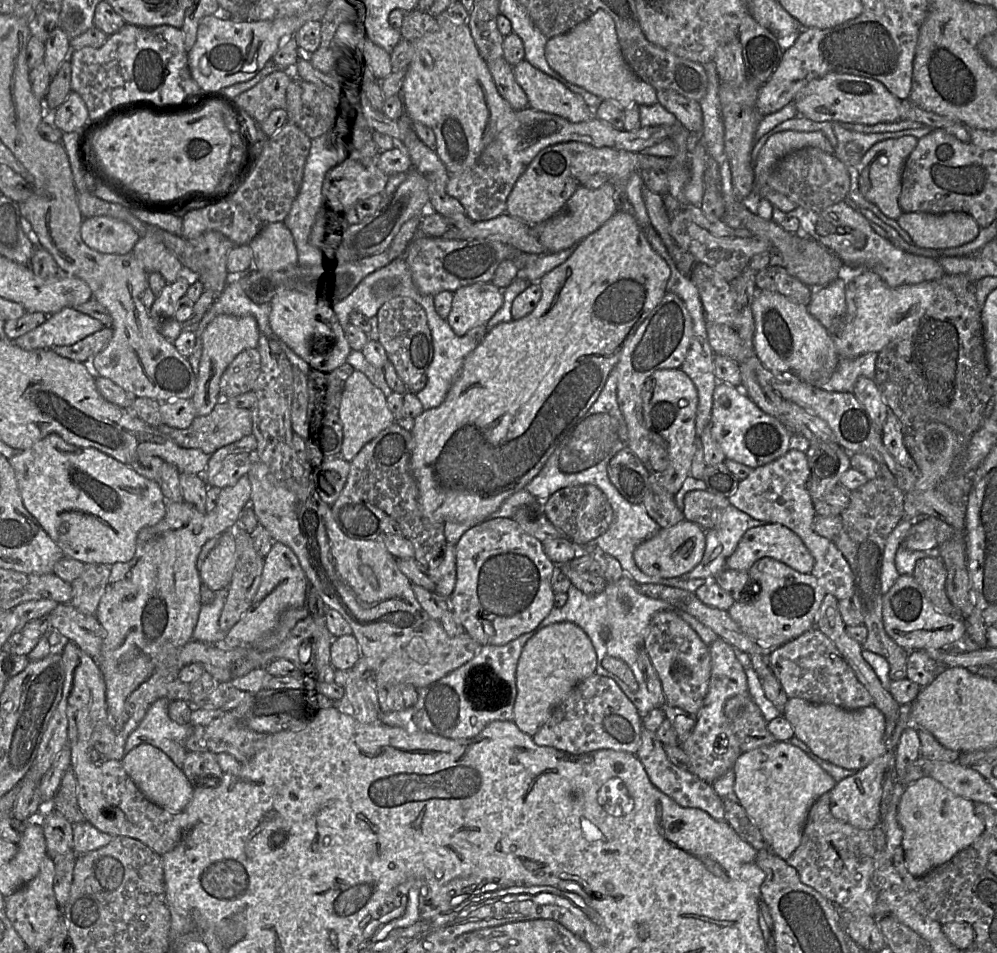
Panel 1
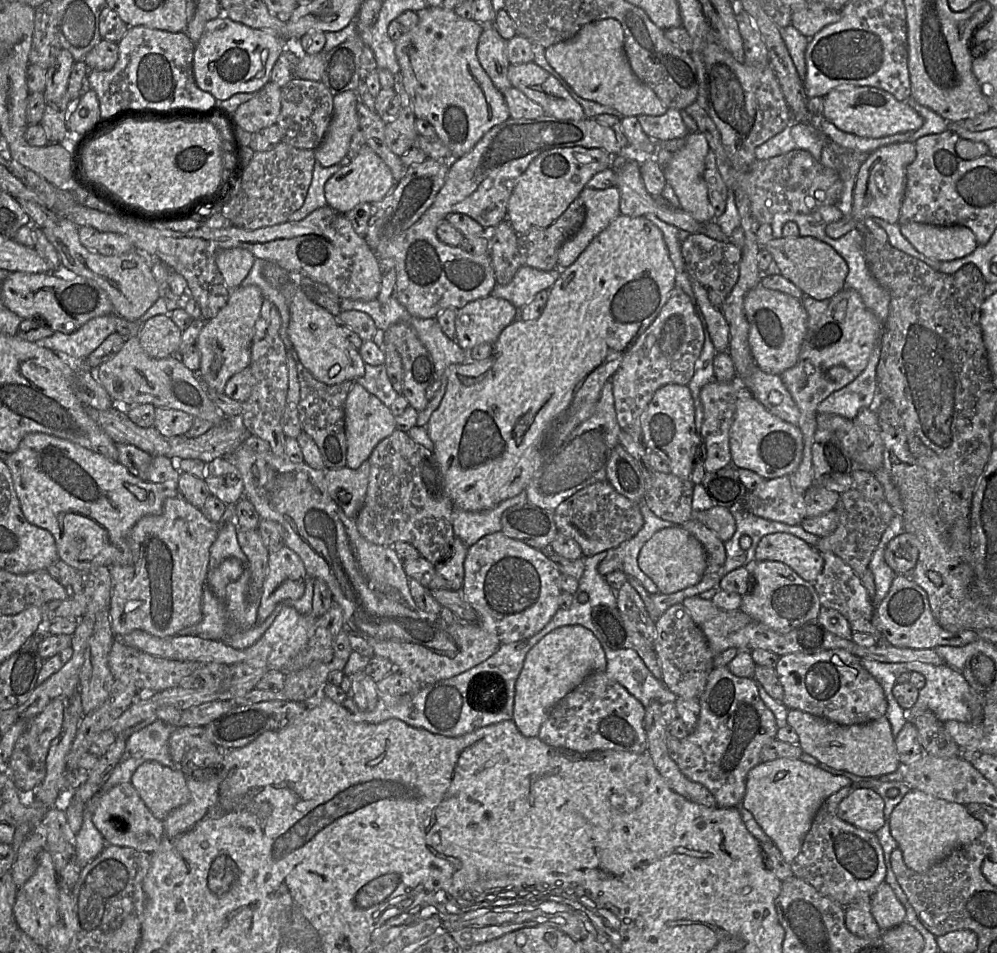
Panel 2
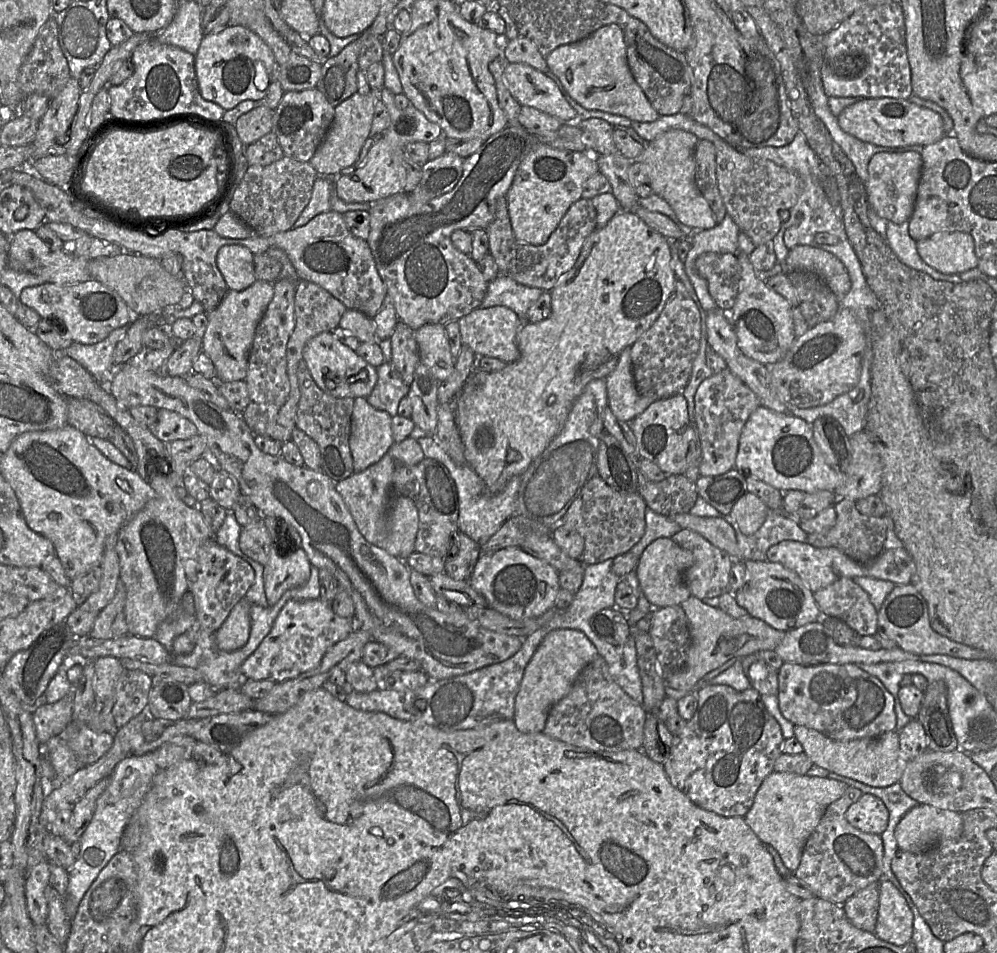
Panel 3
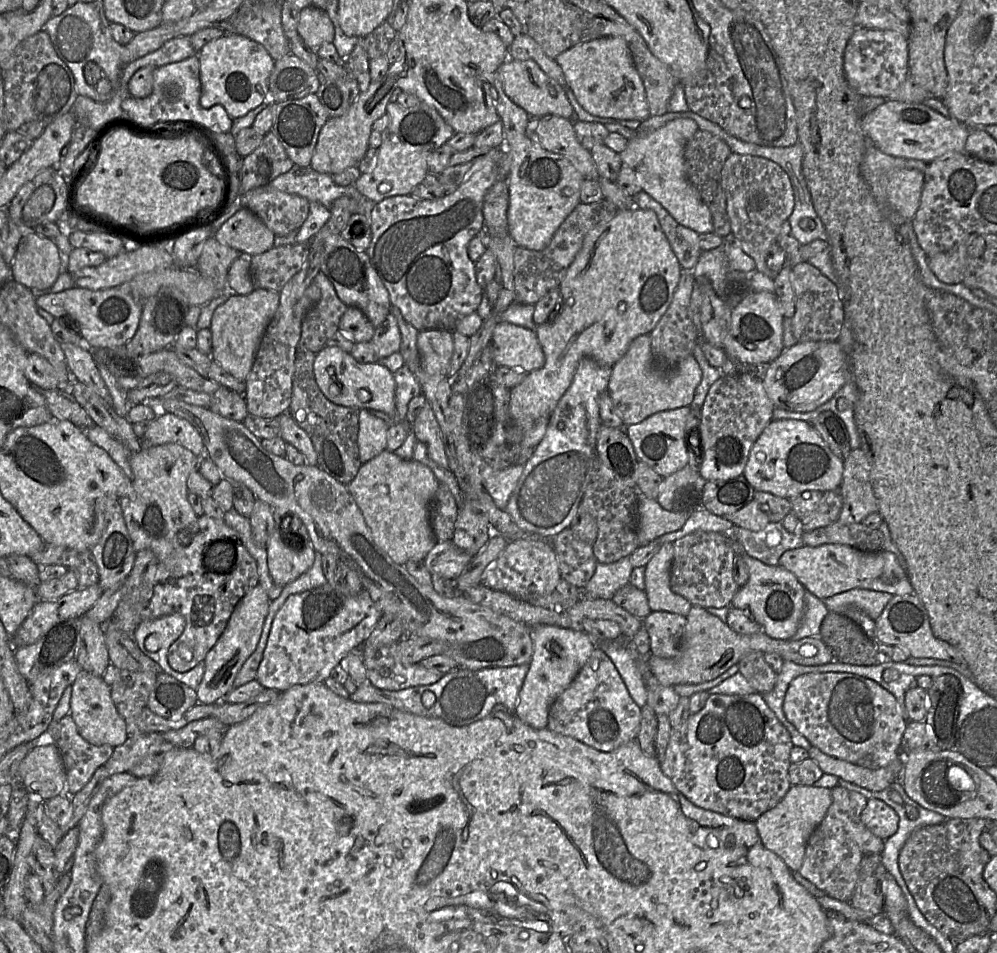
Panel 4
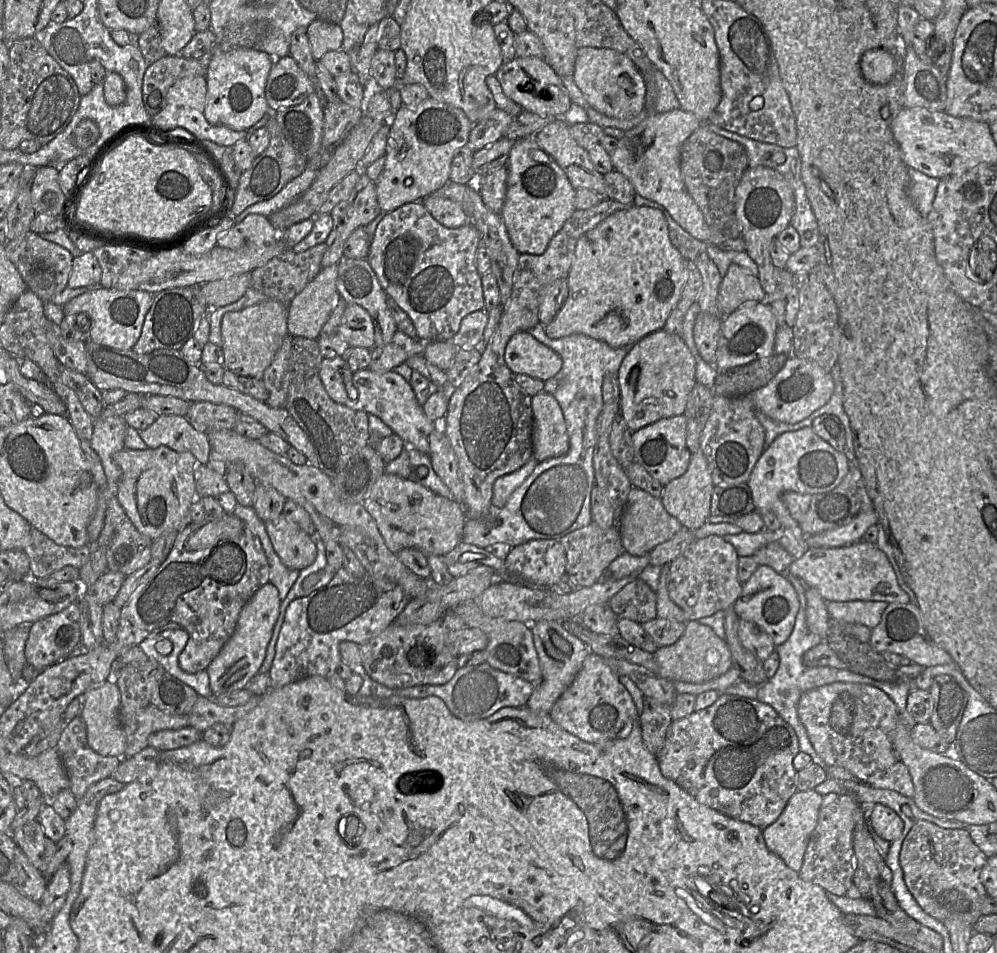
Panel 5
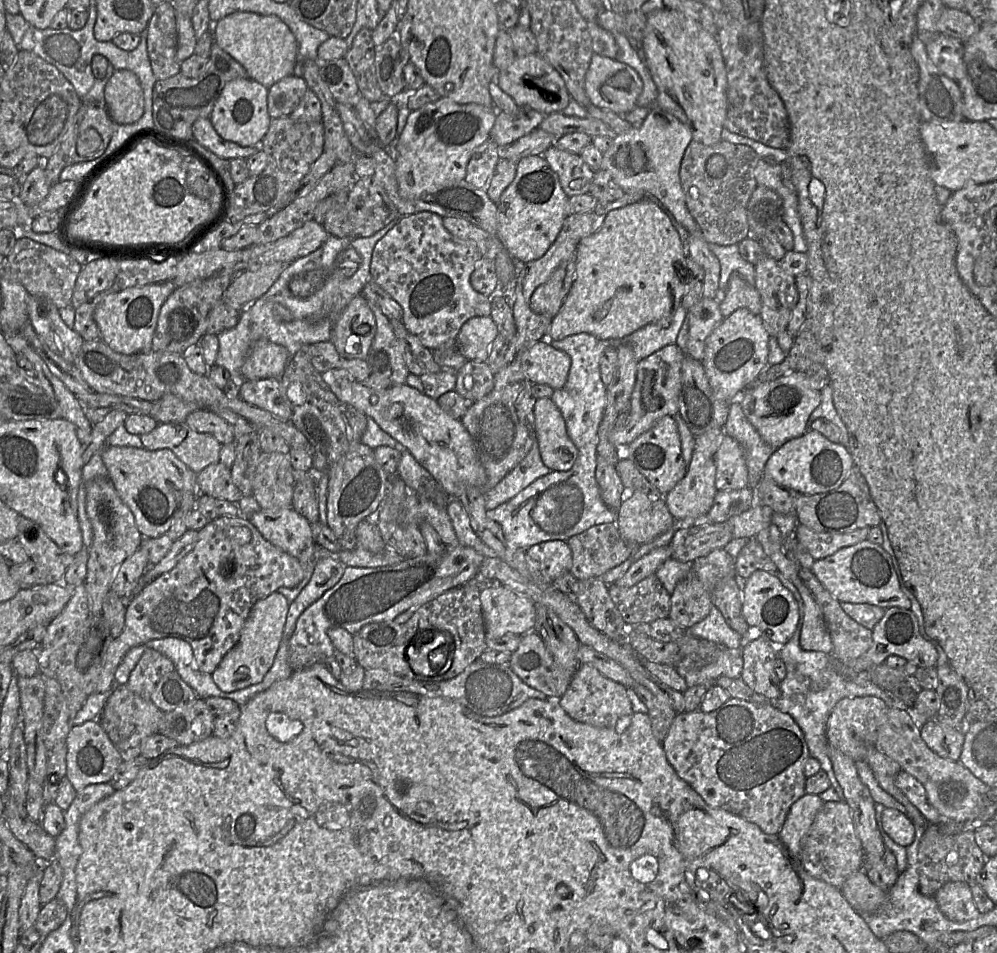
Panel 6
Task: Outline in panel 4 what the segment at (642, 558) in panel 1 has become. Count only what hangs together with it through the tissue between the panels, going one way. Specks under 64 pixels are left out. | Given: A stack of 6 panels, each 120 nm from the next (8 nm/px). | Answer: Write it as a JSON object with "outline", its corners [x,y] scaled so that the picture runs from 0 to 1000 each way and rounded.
{"outline":[[[668,569],[647,593],[646,620],[653,641],[667,641],[689,646],[692,632],[672,617],[675,571]]]}

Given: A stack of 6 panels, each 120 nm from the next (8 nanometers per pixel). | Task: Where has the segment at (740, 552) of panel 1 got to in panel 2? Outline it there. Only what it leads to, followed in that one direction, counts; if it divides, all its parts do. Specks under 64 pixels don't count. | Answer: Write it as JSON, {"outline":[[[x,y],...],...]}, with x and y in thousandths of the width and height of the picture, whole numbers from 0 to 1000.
{"outline":[[[775,559],[767,561],[761,568],[757,577],[757,590],[780,589],[792,595],[805,609],[815,612],[825,596],[823,580],[806,567],[790,559]]]}

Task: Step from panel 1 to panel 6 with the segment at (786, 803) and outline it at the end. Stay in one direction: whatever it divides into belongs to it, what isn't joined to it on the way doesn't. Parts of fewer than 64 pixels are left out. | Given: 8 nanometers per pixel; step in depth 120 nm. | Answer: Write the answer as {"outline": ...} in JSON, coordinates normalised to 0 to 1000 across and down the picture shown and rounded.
{"outline":[[[806,833],[797,841],[789,854],[780,877],[791,895],[802,902],[803,882],[826,841],[818,833]]]}

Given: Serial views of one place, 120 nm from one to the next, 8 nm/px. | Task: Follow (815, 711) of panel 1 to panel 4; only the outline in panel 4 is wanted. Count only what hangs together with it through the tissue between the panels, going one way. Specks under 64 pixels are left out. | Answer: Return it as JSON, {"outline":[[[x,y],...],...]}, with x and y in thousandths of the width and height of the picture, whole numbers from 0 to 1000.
{"outline":[[[813,783],[811,795],[816,797],[827,812],[834,812],[873,830],[885,830],[904,817],[907,795],[903,791],[895,803],[882,807],[868,806],[835,793]]]}

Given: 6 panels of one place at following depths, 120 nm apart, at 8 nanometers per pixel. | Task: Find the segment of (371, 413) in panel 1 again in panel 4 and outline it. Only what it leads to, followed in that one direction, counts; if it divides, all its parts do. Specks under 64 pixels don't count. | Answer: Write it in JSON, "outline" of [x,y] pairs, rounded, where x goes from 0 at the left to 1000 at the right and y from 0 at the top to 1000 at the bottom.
{"outline":[[[369,429],[360,430],[359,470],[363,487],[387,471],[389,449],[385,441],[373,435]]]}

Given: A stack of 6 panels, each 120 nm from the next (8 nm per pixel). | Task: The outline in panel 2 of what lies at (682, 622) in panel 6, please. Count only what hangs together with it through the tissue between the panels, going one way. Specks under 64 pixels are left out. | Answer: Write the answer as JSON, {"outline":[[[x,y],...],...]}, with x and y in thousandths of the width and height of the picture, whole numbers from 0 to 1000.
{"outline":[[[690,545],[684,551],[689,558],[695,561],[705,573],[708,579],[708,599],[717,600],[727,590],[728,579],[725,569],[715,557],[697,545]]]}

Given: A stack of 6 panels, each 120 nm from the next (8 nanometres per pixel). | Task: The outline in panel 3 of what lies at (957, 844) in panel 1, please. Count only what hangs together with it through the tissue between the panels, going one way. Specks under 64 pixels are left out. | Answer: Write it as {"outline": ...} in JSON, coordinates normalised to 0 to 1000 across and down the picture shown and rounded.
{"outline":[[[921,844],[902,861],[897,876],[903,892],[923,895],[943,882],[962,879],[965,872],[963,853]]]}

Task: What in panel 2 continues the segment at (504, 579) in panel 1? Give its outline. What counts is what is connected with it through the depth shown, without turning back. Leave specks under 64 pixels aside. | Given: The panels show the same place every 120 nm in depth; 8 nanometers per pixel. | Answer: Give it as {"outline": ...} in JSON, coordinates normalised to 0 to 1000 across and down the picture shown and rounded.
{"outline":[[[499,557],[483,563],[469,574],[462,620],[480,645],[479,657],[496,666],[504,676],[512,676],[540,664],[562,639],[562,603],[556,591],[543,576],[533,574]]]}

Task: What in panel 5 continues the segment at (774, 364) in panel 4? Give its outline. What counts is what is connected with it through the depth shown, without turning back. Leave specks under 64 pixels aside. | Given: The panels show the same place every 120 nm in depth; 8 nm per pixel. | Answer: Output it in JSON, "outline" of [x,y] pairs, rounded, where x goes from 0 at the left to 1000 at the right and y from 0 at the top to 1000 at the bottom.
{"outline":[[[791,373],[784,387],[754,414],[757,428],[771,439],[790,445],[800,444],[826,426],[837,411],[832,390],[816,380]]]}

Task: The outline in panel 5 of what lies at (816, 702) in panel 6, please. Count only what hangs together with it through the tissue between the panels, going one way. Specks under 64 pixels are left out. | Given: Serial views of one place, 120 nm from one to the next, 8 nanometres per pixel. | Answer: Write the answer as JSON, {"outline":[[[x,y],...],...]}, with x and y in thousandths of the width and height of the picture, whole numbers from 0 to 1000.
{"outline":[[[792,600],[782,602],[784,602],[794,613],[797,620],[799,621],[801,627],[801,639],[798,646],[796,659],[792,667],[784,676],[778,678],[778,683],[782,689],[781,700],[774,711],[771,711],[770,714],[768,714],[768,716],[760,721],[758,732],[772,740],[791,761],[794,762],[800,773],[802,788],[810,791],[813,794],[814,800],[816,800],[817,802],[820,802],[825,806],[829,806],[829,802],[815,785],[811,776],[809,767],[800,752],[799,740],[803,729],[810,724],[836,716],[871,718],[888,726],[898,738],[902,749],[904,751],[908,751],[910,732],[913,727],[912,716],[915,711],[913,709],[902,708],[899,716],[885,716],[864,707],[857,706],[850,702],[840,702],[831,699],[809,699],[805,695],[806,685],[825,672],[820,666],[812,663],[808,656],[807,612],[802,607],[794,603]]]}

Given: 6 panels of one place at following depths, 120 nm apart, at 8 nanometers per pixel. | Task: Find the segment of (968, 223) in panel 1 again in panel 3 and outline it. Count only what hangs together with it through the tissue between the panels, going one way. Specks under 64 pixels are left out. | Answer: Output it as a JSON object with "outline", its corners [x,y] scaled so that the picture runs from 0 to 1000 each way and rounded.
{"outline":[[[969,243],[939,244],[919,254],[925,273],[947,288],[963,288],[981,279],[977,251]]]}

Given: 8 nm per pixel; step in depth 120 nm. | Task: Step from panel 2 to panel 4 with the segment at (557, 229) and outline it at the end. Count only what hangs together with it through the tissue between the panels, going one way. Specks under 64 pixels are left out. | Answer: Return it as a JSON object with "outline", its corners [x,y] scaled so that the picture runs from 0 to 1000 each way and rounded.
{"outline":[[[606,208],[592,214],[581,213],[561,237],[547,261],[536,263],[519,258],[516,263],[515,285],[517,317],[537,320],[550,305],[560,302],[588,246],[601,235],[612,231],[620,221],[614,212]]]}

